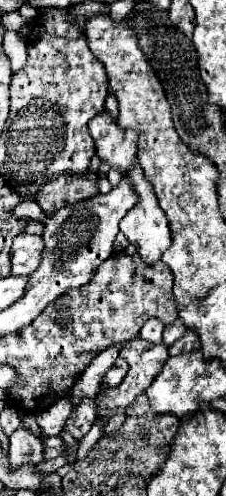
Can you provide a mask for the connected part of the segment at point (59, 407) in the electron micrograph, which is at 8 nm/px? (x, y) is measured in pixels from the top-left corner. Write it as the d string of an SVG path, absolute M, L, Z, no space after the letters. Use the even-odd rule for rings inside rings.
M58 399L58 403L52 403L46 407L46 411L36 415L36 423L42 431L42 437L54 437L62 433L62 423L70 417L70 403L66 399Z

